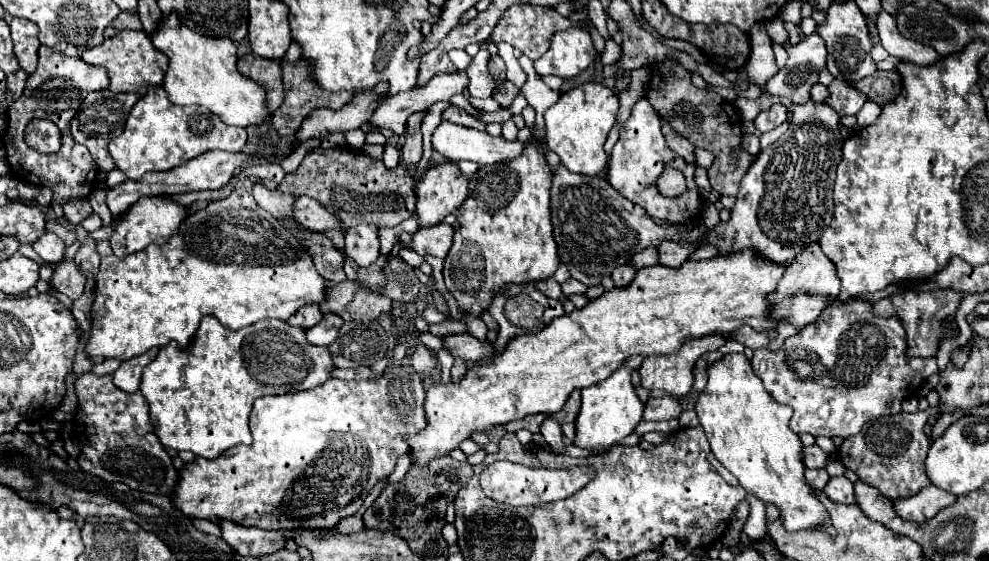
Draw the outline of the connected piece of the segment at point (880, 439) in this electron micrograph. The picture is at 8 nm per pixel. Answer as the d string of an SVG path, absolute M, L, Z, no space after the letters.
M941 405L929 407L927 411L899 413L865 423L857 435L843 441L839 449L841 463L855 471L863 483L877 487L889 499L907 499L915 495L919 489L931 485L925 471L929 437L925 435L923 427L927 419L935 415L941 415Z

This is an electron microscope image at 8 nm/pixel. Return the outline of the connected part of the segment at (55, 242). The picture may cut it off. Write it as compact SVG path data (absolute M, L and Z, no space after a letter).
M45 233L33 243L35 253L47 263L59 263L65 253L65 243L55 233Z

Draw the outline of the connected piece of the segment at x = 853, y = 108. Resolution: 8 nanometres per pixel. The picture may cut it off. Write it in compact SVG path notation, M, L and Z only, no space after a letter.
M833 81L831 85L829 85L829 91L831 91L831 95L829 95L829 99L827 99L827 105L831 105L837 113L839 113L839 117L843 117L843 115L857 115L857 111L863 107L863 103L867 101L867 97L863 95L863 93L859 93L859 91L855 91L849 83L845 83L845 81Z

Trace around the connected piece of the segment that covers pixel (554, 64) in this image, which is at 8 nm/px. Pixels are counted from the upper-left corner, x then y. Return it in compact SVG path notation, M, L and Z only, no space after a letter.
M569 27L551 37L549 51L537 61L537 71L541 75L557 75L563 79L575 77L589 67L593 57L595 47L589 31L583 27Z

